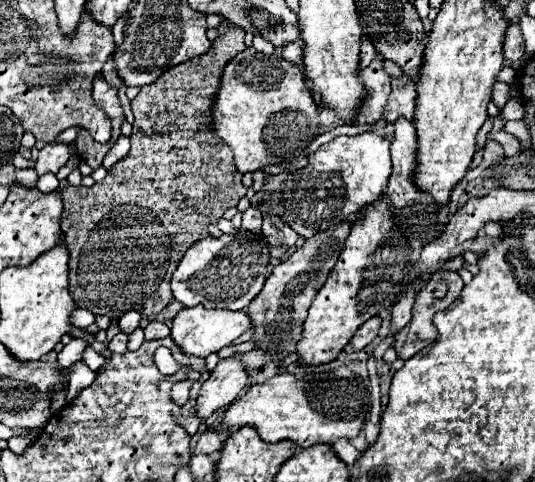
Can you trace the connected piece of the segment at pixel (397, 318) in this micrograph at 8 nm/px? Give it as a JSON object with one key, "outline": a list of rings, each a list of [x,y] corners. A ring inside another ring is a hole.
{"outline":[[[409,286],[407,294],[393,306],[393,316],[391,316],[391,330],[393,332],[401,330],[411,320],[411,308],[415,304],[415,294],[417,294],[417,288]]]}

